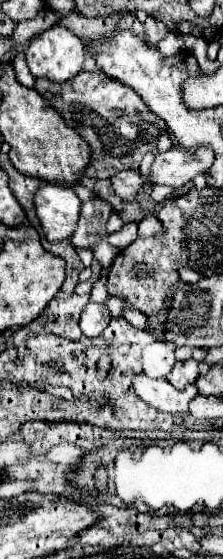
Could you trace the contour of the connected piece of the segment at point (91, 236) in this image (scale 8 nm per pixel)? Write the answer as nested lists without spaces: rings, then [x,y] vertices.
[[[104,201],[104,211],[98,209],[98,215],[90,215],[78,219],[78,227],[74,229],[74,235],[70,237],[74,249],[90,249],[94,253],[94,261],[102,265],[102,269],[108,269],[118,255],[118,249],[108,243],[108,233],[106,233],[106,221],[110,215],[112,205]]]

